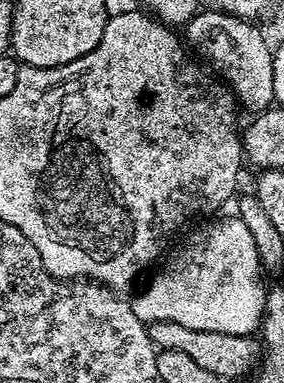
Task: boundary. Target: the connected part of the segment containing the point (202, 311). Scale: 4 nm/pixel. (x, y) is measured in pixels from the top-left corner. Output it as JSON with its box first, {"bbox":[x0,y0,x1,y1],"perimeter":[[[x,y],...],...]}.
{"bbox":[132,217,267,336],"perimeter":[[[239,217],[218,219],[190,235],[190,240],[178,251],[178,256],[139,293],[133,296],[132,306],[136,317],[144,324],[172,321],[185,325],[187,329],[232,333],[253,336],[262,326],[262,315],[266,312],[267,284],[262,284],[264,266],[257,253],[256,241],[248,226]]]}

